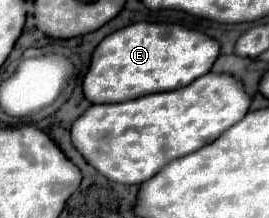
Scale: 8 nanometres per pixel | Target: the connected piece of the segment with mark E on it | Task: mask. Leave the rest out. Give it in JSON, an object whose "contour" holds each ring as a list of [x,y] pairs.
{"contour":[[[132,23],[128,27],[122,27],[110,35],[106,35],[98,47],[92,53],[92,61],[88,67],[88,73],[82,79],[82,91],[84,97],[90,103],[122,103],[130,99],[138,99],[142,95],[158,93],[158,91],[174,91],[178,87],[186,87],[200,75],[206,75],[210,67],[214,65],[216,57],[220,53],[220,45],[206,37],[204,33],[186,29],[182,25],[170,25],[170,23]]]}

